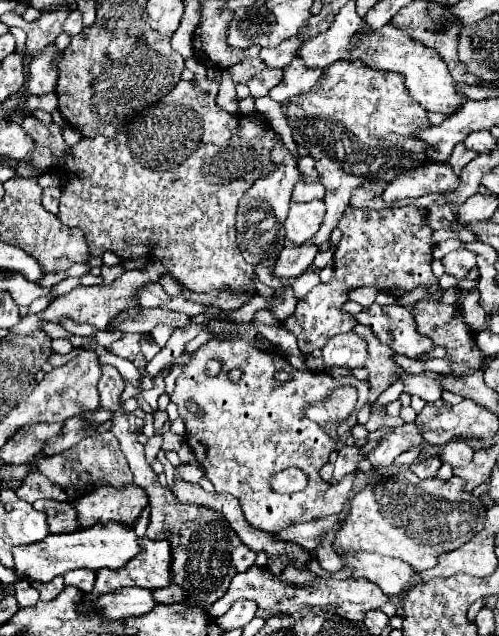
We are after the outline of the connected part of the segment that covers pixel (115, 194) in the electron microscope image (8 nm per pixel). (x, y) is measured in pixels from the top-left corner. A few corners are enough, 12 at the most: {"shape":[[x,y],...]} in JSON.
{"shape":[[195,71],[115,139],[25,115],[33,169],[91,257],[159,259],[191,291],[255,293],[239,199],[265,115]]}

